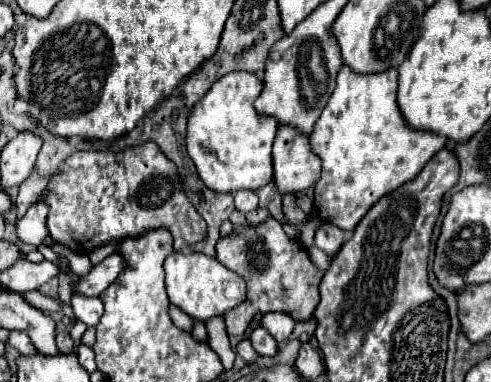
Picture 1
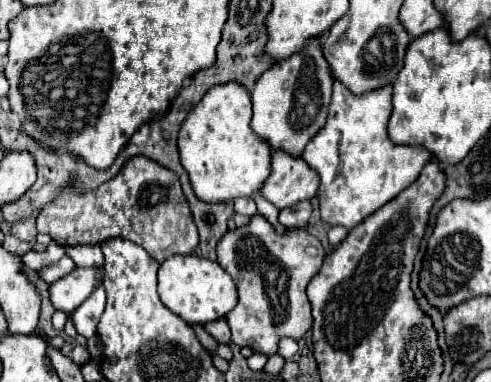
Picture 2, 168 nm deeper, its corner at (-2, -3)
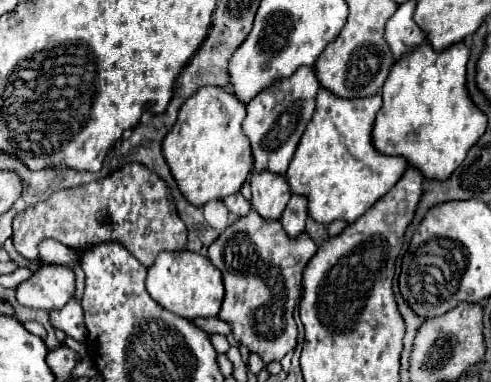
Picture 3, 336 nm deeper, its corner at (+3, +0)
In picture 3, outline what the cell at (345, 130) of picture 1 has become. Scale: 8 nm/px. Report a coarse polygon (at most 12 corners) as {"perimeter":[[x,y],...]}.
{"perimeter":[[319,88],[287,170],[317,222],[355,222],[407,170],[381,94]]}

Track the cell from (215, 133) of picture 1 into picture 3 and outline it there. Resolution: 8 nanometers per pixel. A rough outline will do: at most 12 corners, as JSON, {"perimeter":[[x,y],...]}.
{"perimeter":[[221,86],[179,110],[163,156],[197,206],[253,168],[245,106]]}

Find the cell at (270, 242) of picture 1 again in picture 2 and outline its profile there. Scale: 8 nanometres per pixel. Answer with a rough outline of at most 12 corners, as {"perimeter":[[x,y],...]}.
{"perimeter":[[264,215],[220,239],[238,289],[232,341],[268,357],[312,327],[326,257]]}

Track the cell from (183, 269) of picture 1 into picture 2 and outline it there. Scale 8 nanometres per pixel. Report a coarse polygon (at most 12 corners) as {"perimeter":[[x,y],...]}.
{"perimeter":[[174,255],[158,295],[190,325],[224,319],[238,303],[216,261]]}

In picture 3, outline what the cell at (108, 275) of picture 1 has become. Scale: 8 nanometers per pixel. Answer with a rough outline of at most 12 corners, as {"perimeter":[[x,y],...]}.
{"perimeter":[[43,264],[17,286],[29,308],[57,310],[75,294],[65,264]]}

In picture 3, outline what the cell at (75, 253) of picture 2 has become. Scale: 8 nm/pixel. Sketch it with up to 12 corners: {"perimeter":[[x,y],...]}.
{"perimeter":[[81,300],[51,312],[53,328],[83,342],[87,328]]}

